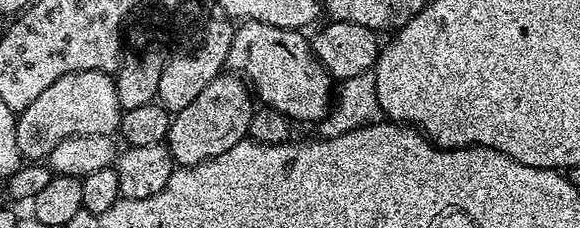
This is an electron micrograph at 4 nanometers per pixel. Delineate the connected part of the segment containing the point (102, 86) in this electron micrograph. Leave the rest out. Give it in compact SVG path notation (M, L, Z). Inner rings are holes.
M84 70L64 74L64 78L56 78L56 82L52 82L52 86L32 102L32 106L17 113L16 146L27 161L42 162L60 142L64 142L64 138L80 134L114 136L122 123L122 114L111 73Z

